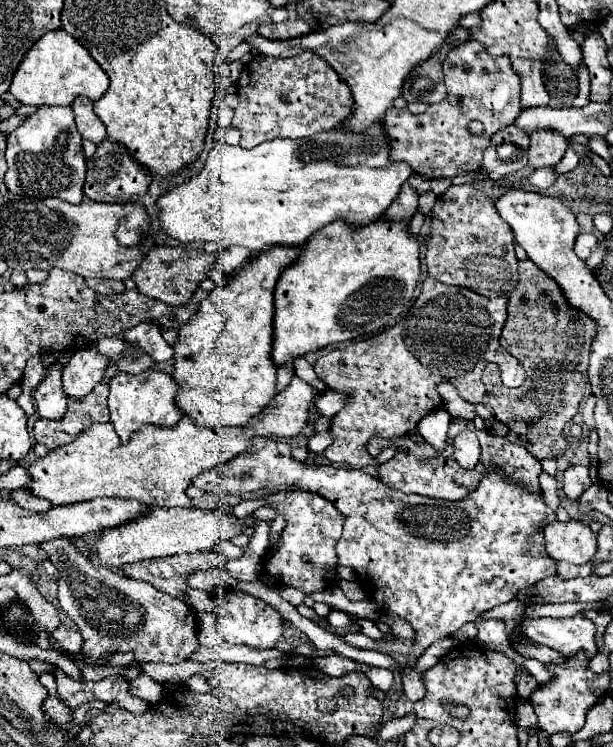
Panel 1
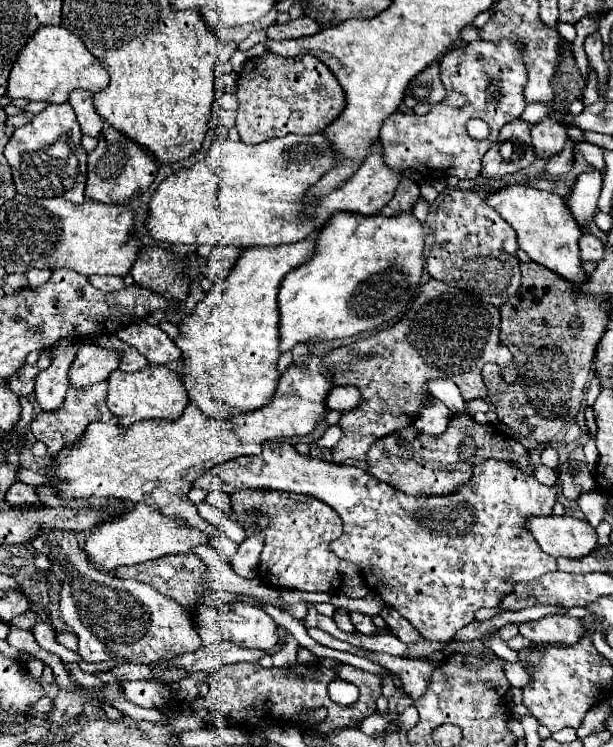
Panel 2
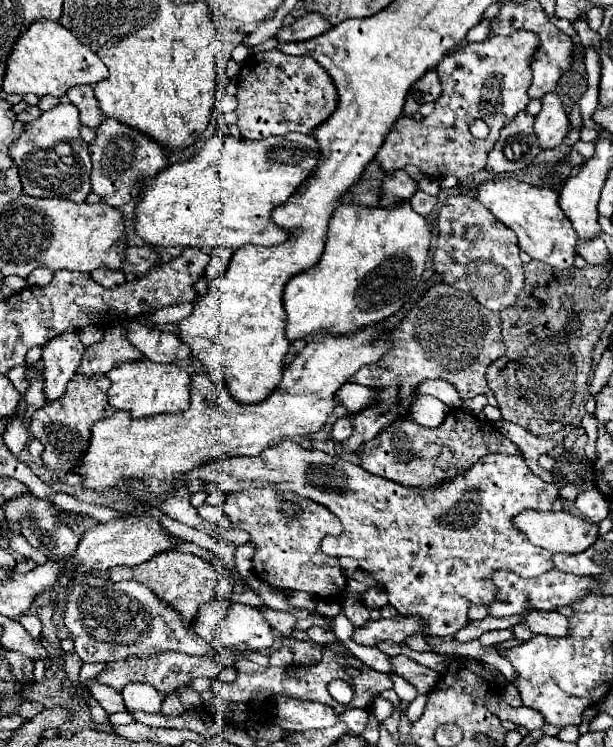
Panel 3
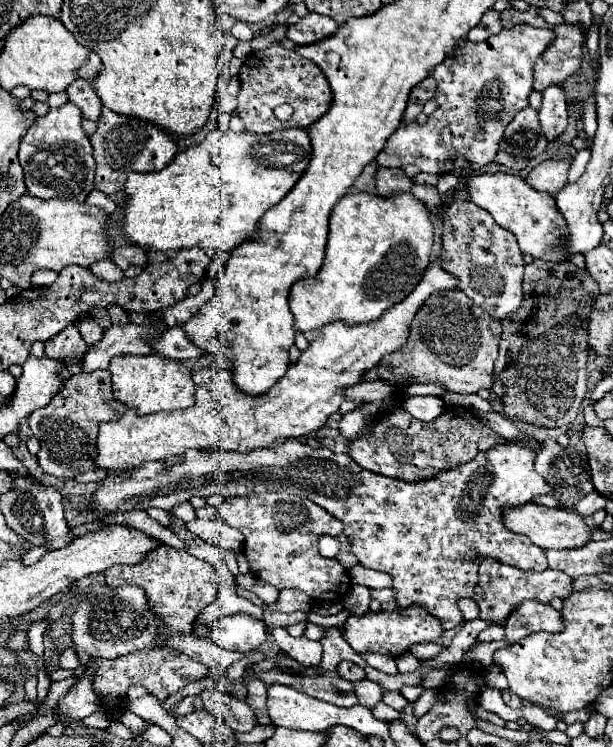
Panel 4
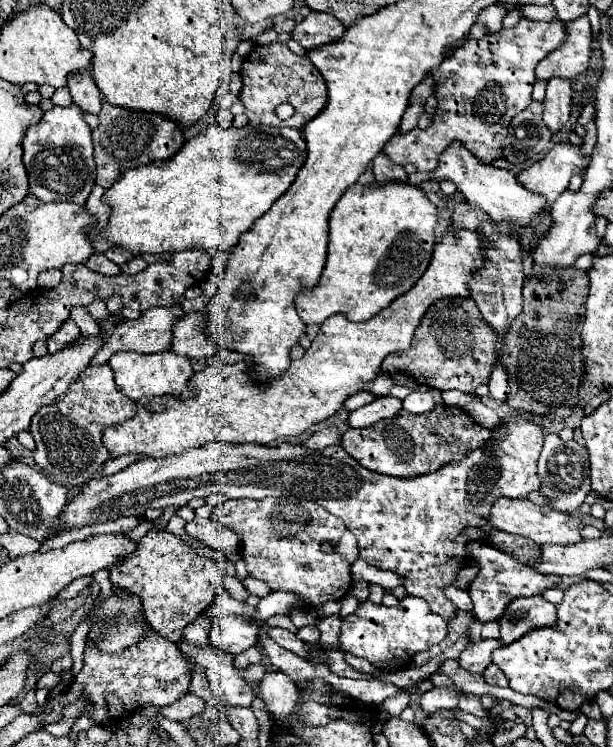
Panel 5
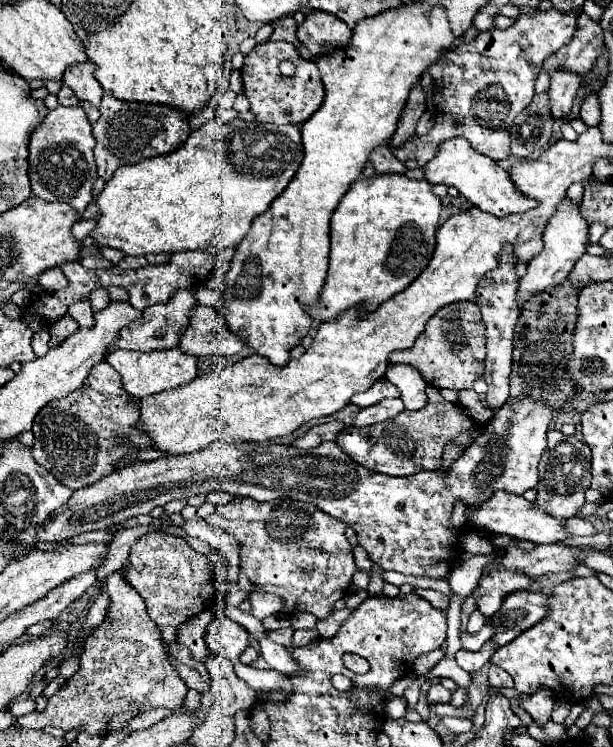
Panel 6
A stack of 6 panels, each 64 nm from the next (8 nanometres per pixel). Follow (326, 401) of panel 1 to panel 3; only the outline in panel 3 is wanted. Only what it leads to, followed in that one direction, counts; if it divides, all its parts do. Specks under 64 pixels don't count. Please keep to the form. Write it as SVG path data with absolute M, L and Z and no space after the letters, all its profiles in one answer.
M342 384L338 388L338 392L334 394L334 400L338 404L342 404L348 412L360 412L362 408L366 408L370 402L372 402L372 396L376 392L372 392L370 388L364 388L364 386L358 386L358 384Z

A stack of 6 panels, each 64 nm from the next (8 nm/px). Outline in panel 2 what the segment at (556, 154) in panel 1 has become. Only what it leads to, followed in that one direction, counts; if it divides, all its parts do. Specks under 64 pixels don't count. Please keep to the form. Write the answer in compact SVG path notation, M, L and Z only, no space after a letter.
M544 120L544 124L534 124L530 134L536 158L552 158L560 154L568 138L566 128L560 128L560 120Z

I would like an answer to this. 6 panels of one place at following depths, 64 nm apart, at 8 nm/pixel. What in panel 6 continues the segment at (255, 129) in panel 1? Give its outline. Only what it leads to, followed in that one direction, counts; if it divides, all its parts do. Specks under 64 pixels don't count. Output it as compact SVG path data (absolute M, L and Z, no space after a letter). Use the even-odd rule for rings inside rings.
M264 42L258 44L246 58L240 70L244 80L244 96L250 100L250 110L254 112L258 122L272 124L304 124L322 104L324 86L320 72L312 60L300 58L294 44L290 42ZM282 60L292 60L296 66L294 76L282 76L278 64Z

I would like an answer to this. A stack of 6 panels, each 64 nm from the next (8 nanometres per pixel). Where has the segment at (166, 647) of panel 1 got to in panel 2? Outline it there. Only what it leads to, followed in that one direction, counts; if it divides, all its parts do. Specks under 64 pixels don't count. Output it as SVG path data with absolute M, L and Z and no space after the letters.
M52 532L52 536L40 536L34 540L32 546L46 554L52 562L52 572L62 582L60 590L60 612L62 620L78 634L78 654L86 662L102 662L116 656L124 656L130 662L158 662L158 660L172 660L184 652L196 652L202 642L198 632L192 626L192 614L176 604L176 600L156 592L152 586L138 582L138 580L122 580L112 576L110 572L102 572L90 564L86 554L80 550L76 542L76 534L72 532Z

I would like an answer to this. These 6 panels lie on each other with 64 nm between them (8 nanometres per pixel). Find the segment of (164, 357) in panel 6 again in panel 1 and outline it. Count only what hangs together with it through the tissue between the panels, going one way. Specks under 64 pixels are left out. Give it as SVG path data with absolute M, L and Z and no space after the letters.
M146 370L140 374L126 374L118 372L110 380L110 394L108 394L108 408L110 408L110 422L120 436L122 444L130 442L130 436L138 432L146 424L156 426L176 426L180 422L180 410L176 404L172 404L172 396L176 396L176 382L172 376L158 372L158 370Z

